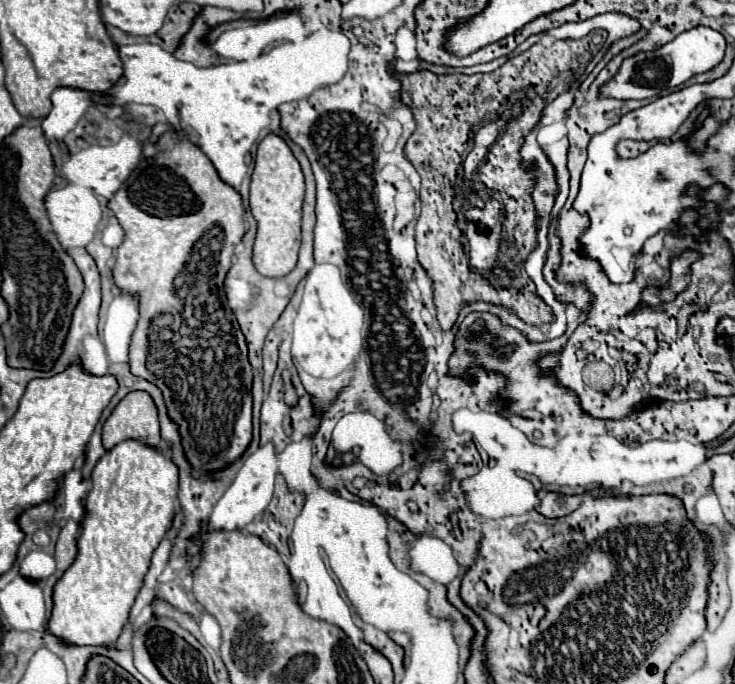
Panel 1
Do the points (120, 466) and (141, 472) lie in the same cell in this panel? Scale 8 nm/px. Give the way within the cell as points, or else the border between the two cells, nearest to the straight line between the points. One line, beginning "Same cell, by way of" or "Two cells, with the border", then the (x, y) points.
Same cell, by way of (130, 474)

